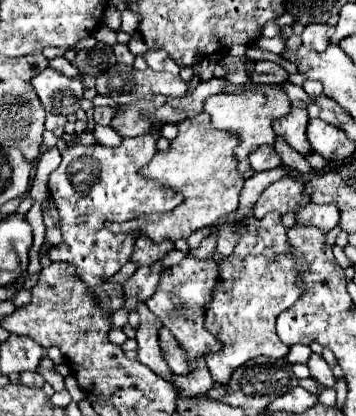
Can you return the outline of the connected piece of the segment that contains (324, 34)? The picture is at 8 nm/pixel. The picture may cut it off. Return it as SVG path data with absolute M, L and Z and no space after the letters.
M309 24L309 26L305 26L305 30L301 34L303 44L313 46L317 52L323 52L329 44L329 38L331 38L333 30L335 28L329 26L329 24Z

